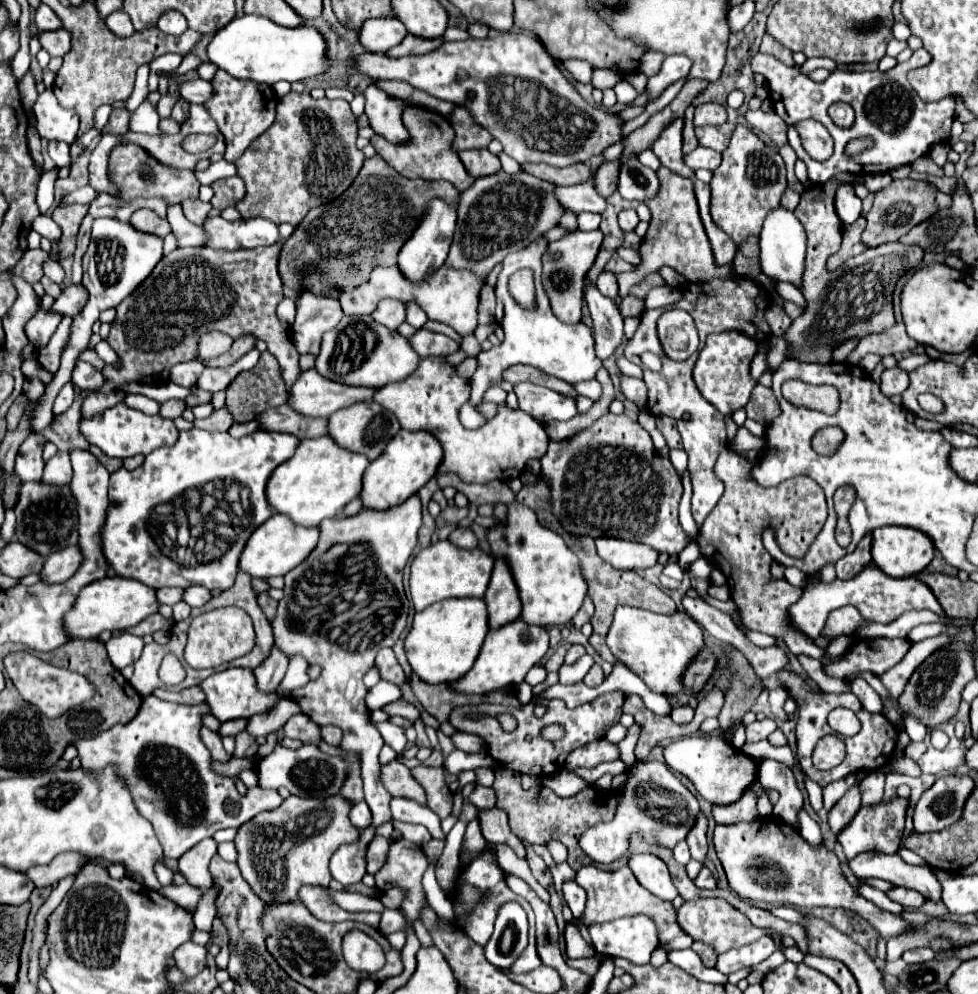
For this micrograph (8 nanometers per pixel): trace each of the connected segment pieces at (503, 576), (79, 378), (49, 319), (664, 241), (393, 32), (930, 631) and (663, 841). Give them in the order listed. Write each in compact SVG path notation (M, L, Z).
M496 560L492 578L488 584L488 590L484 594L484 602L488 608L488 626L490 630L496 630L500 626L506 626L508 622L514 622L520 618L520 596L516 592L516 584L512 580L512 574L508 570L508 564L504 560Z
M78 362L74 372L72 372L72 382L78 386L78 388L88 388L88 390L94 390L98 388L104 380L102 380L102 374L92 368L90 364L86 362Z
M40 300L40 308L36 314L36 318L32 318L30 324L26 326L26 332L28 332L30 342L32 342L36 348L44 348L62 318L64 318L64 316L58 316L58 314L54 314L54 312L46 312L46 310L43 310Z
M658 168L658 178L660 178L660 194L656 198L645 201L652 212L652 218L650 218L652 222L650 222L648 232L646 232L642 246L640 246L642 264L634 266L632 272L618 274L620 298L624 298L628 294L632 284L640 284L646 278L646 274L658 272L658 268L662 268L662 266L672 266L676 272L686 276L690 282L708 282L713 278L735 274L733 263L718 266L715 262L710 240L708 240L706 230L700 222L692 182L670 172L668 168Z
M394 16L374 18L374 20L368 20L360 26L358 42L368 52L378 52L378 54L382 52L384 54L388 48L400 44L406 34L408 32L398 18L394 18Z
M920 624L920 626L916 626L916 628L912 628L912 630L908 632L908 640L910 640L910 642L920 642L920 640L924 640L924 638L938 636L938 634L942 634L942 632L944 632L944 626L940 626L940 624Z
M658 760L638 762L634 768L628 770L628 780L620 790L620 802L614 820L586 830L582 834L580 848L594 862L602 864L610 864L618 860L622 854L626 854L632 834L640 834L646 842L672 850L676 842L688 836L688 832L696 824L698 814L700 814L698 800L690 794L688 788L682 786L678 776L674 776L664 762Z

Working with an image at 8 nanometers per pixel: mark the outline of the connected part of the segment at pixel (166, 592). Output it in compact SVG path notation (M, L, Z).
M160 588L156 590L156 598L160 604L174 606L176 602L182 600L182 588Z

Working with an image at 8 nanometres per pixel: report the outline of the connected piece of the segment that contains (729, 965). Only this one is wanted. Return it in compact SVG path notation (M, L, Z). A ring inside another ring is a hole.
M762 936L760 940L756 940L748 946L734 948L734 950L720 954L718 962L716 962L716 970L720 970L722 974L732 974L736 970L756 966L762 960L766 960L774 950L776 950L774 940L770 936Z

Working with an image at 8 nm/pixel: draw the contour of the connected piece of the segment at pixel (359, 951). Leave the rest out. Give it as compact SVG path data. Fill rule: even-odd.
M352 930L344 936L342 956L348 966L352 966L352 970L360 970L366 974L378 972L384 966L384 952L368 934L360 930Z

